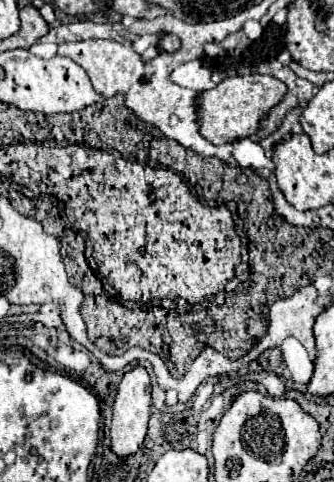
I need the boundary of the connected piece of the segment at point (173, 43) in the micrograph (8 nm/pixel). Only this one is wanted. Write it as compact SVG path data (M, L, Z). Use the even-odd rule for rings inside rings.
M161 35L159 45L161 45L161 49L167 51L167 53L175 53L175 51L181 49L181 41L179 41L179 37L175 37L175 35Z

